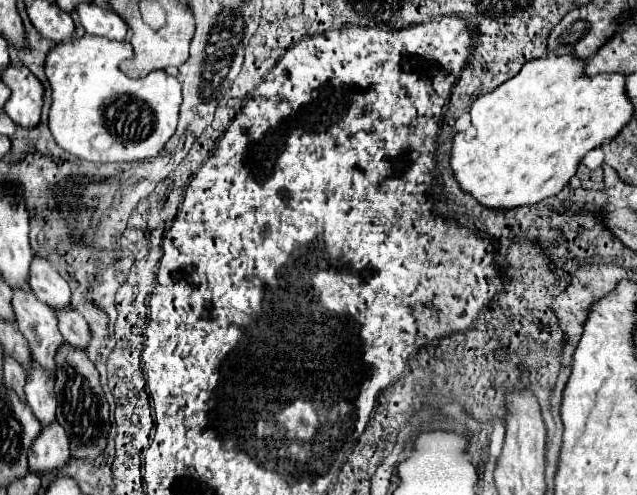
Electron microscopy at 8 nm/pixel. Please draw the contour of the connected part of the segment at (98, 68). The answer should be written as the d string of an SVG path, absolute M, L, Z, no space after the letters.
M84 35L80 39L56 43L44 61L44 73L52 87L52 105L48 113L48 125L56 143L84 161L96 163L120 163L140 161L156 157L168 143L178 123L178 109L182 103L182 89L176 77L166 71L150 71L146 77L130 79L118 65L132 57L132 45L128 41L108 41L106 37Z

